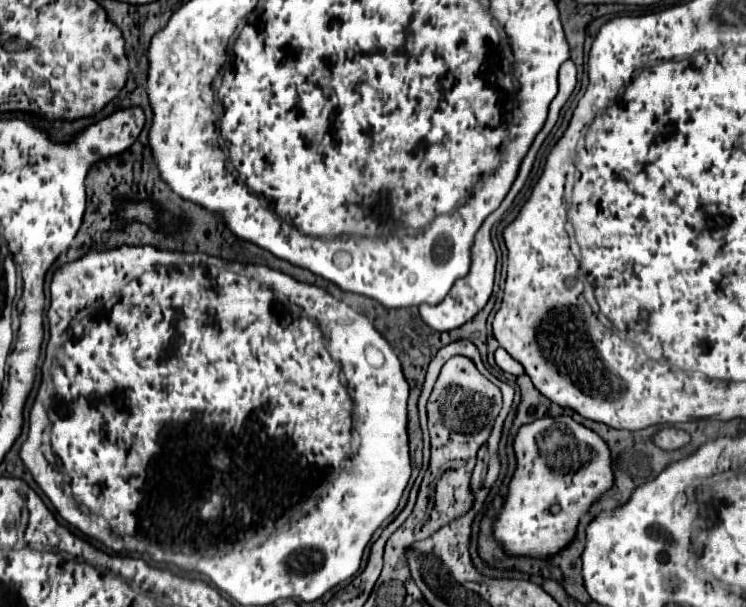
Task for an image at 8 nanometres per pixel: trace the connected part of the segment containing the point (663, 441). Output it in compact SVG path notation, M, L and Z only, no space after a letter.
M664 427L658 433L654 433L652 441L656 447L670 451L670 449L678 449L678 447L686 445L690 441L690 435L682 429L676 429L676 427Z

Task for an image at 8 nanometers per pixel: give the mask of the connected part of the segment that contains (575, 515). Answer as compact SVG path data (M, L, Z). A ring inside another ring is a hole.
M568 415L558 419L546 417L524 425L514 439L514 451L518 457L518 467L510 481L508 499L494 525L494 537L512 555L546 557L570 543L570 535L574 535L580 517L588 511L590 503L598 499L606 487L610 487L610 451L592 429L576 423Z

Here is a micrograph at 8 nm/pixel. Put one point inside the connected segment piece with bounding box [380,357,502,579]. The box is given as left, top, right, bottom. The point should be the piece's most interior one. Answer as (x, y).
(462, 409)

